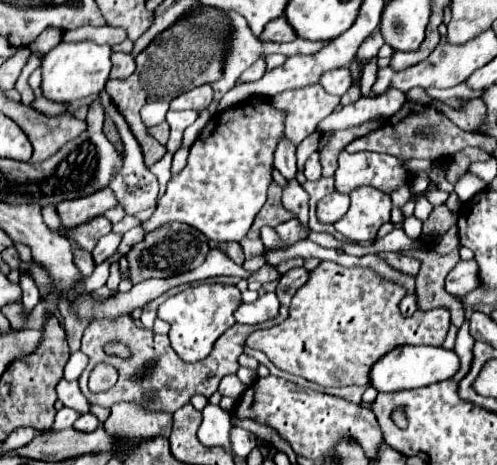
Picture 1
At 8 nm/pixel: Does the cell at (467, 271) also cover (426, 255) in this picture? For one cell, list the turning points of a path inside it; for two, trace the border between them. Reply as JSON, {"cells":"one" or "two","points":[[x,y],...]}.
{"cells":"two","points":[[460,261],[447,274],[444,283],[445,290],[460,299]]}

